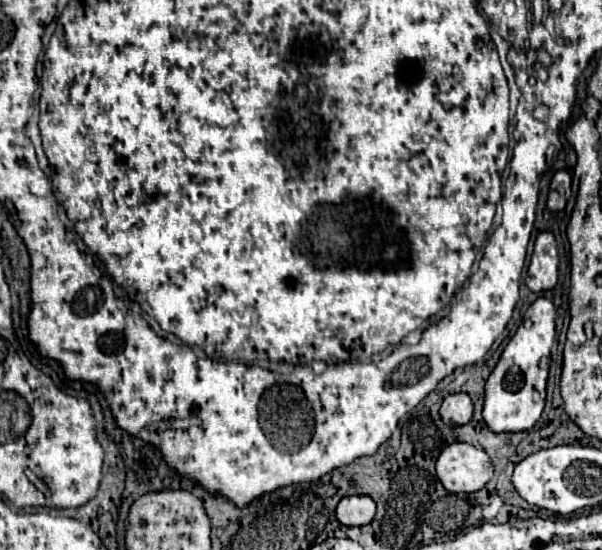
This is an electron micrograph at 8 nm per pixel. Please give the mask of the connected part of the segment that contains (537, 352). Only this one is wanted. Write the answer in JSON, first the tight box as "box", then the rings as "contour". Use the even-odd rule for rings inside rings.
{"box":[484,298,556,432],"contour":[[[538,298],[526,312],[532,320],[530,328],[518,328],[508,346],[504,348],[496,368],[492,370],[486,382],[486,398],[484,398],[484,422],[492,432],[522,432],[530,430],[544,408],[546,398],[546,378],[548,378],[548,362],[550,348],[554,344],[556,328],[556,308],[550,300]]]}

